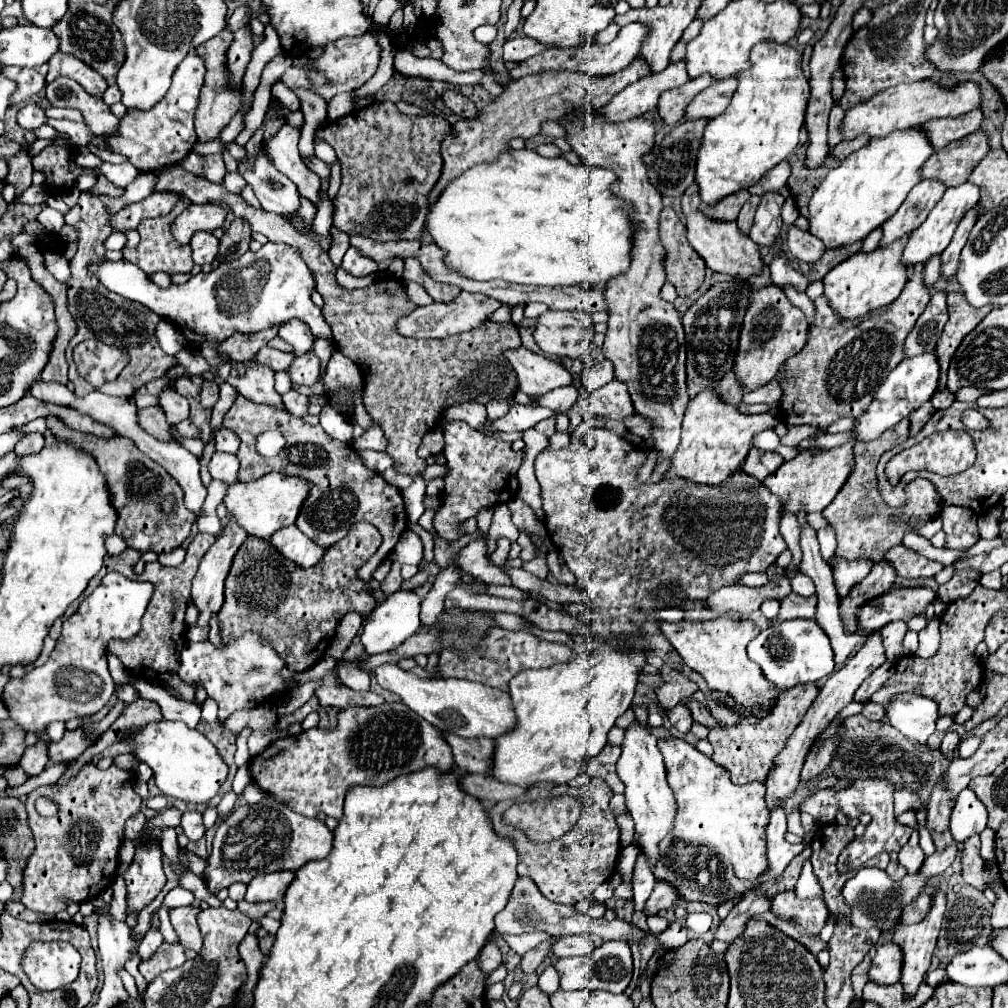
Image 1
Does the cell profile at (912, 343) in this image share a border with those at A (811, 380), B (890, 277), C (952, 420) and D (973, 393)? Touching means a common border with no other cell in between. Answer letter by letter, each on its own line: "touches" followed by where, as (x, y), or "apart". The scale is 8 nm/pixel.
A: touches (913, 327)
B: apart
C: apart
D: apart

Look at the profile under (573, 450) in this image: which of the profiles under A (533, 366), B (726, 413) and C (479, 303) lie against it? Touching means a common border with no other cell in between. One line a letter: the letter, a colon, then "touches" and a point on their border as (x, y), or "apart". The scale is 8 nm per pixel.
A: apart
B: touches (702, 483)
C: apart

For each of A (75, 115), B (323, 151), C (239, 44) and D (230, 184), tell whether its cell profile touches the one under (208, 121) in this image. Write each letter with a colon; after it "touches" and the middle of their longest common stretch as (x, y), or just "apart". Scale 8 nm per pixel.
A: apart
B: apart
C: touches (225, 58)
D: apart

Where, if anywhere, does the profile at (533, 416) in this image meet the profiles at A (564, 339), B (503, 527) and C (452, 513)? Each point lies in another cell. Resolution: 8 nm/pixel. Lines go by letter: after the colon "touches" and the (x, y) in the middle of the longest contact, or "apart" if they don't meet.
A: apart
B: apart
C: touches (487, 434)

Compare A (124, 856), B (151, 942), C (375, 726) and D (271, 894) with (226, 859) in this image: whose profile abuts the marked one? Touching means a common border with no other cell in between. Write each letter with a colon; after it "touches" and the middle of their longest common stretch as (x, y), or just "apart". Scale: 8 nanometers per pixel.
A: apart
B: apart
C: touches (297, 811)
D: touches (269, 872)

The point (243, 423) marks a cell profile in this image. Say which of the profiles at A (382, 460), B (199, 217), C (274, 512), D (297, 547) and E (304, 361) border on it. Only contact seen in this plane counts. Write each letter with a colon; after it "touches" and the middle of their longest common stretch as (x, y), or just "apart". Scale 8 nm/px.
A: touches (363, 464)
B: apart
C: touches (289, 475)
D: touches (308, 537)
E: apart

